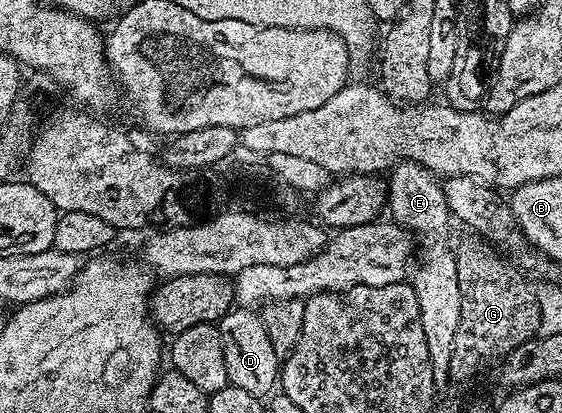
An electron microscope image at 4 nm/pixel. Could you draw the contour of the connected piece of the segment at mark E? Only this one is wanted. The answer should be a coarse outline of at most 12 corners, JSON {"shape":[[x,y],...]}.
{"shape":[[402,161],[387,175],[392,222],[420,237],[411,271],[434,388],[463,297],[442,180]]}

